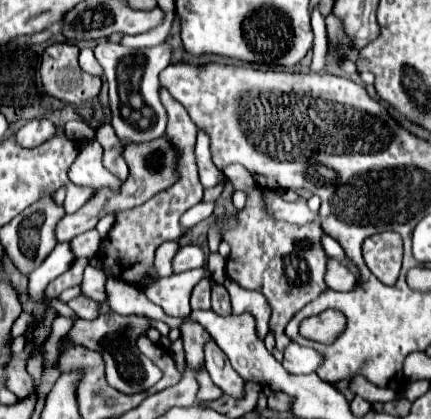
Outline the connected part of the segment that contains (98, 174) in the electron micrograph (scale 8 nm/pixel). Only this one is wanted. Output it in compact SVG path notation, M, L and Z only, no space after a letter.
M89 140L87 144L83 144L77 160L69 168L69 180L77 186L87 186L93 190L103 186L109 186L111 190L119 188L121 182L109 170L105 170L101 158L103 148L97 140Z

